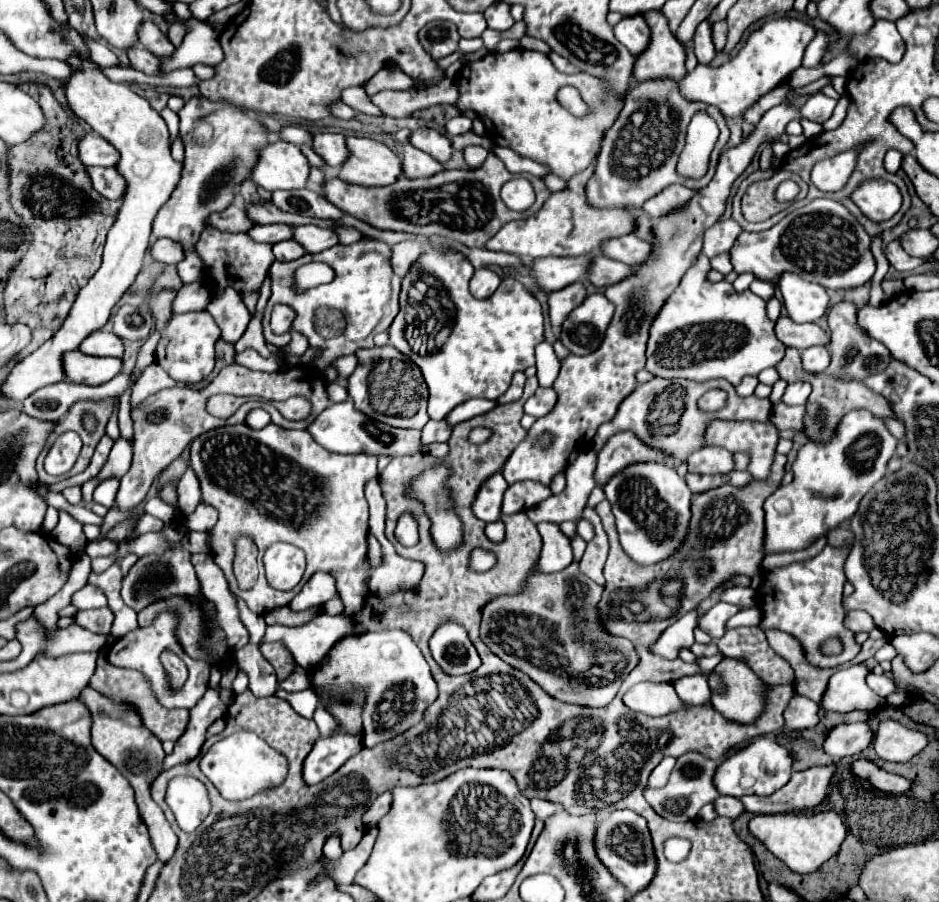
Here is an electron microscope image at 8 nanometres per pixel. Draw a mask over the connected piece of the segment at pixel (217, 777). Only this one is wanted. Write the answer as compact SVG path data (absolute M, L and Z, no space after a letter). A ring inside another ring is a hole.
M241 731L233 733L231 737L221 739L213 745L200 761L200 769L207 775L207 779L219 789L219 793L229 801L241 801L253 797L265 789L279 787L287 777L287 759L273 747L269 747L263 739L253 733Z

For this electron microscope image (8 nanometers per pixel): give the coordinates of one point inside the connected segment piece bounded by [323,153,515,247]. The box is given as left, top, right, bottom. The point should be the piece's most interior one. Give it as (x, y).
(464, 206)

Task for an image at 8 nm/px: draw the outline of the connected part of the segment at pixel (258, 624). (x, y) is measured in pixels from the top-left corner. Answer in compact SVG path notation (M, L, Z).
M241 607L241 621L245 623L249 635L251 635L251 643L259 643L259 639L265 635L265 621L261 615L251 613L247 607Z

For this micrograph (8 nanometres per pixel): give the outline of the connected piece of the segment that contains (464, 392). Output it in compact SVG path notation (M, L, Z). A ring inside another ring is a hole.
M425 247L425 253L421 259L417 259L417 263L411 267L409 275L403 279L403 287L401 287L401 297L399 297L399 313L395 317L395 321L389 327L389 343L401 351L403 355L407 355L413 363L417 363L417 367L423 373L423 379L427 383L429 389L429 417L435 421L441 421L449 415L449 411L453 411L457 405L461 405L463 401L471 399L471 397L485 397L485 399L497 399L501 397L511 383L511 377L515 371L525 371L529 365L535 365L535 345L543 341L543 311L541 311L541 303L537 301L537 297L527 291L519 281L505 277L502 279L499 289L485 300L478 300L469 293L469 279L471 279L471 267L467 259L461 259L461 255L437 255L437 251L429 251L429 247Z

